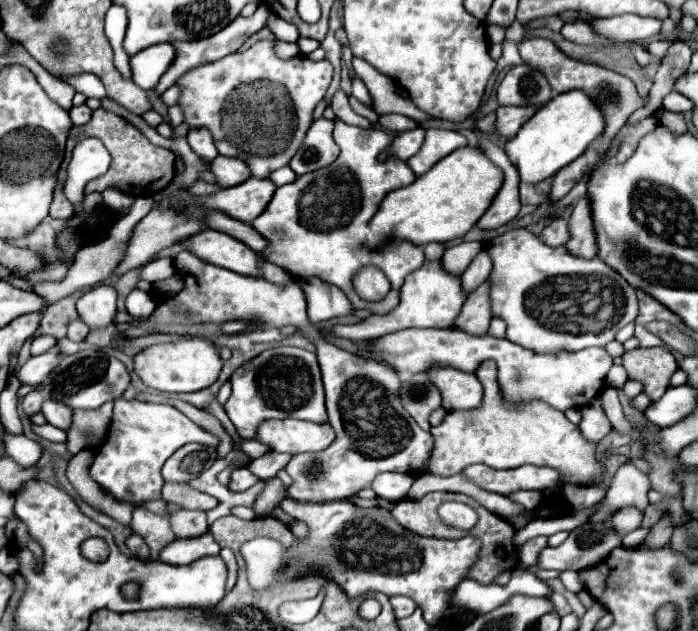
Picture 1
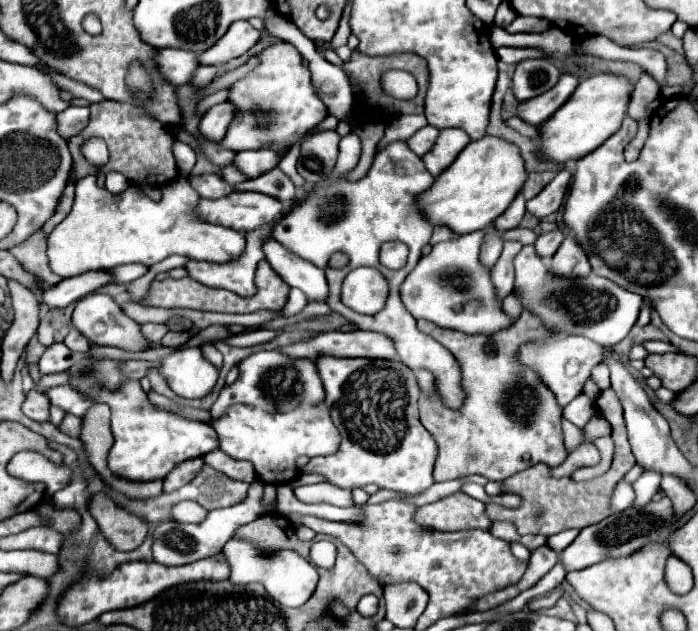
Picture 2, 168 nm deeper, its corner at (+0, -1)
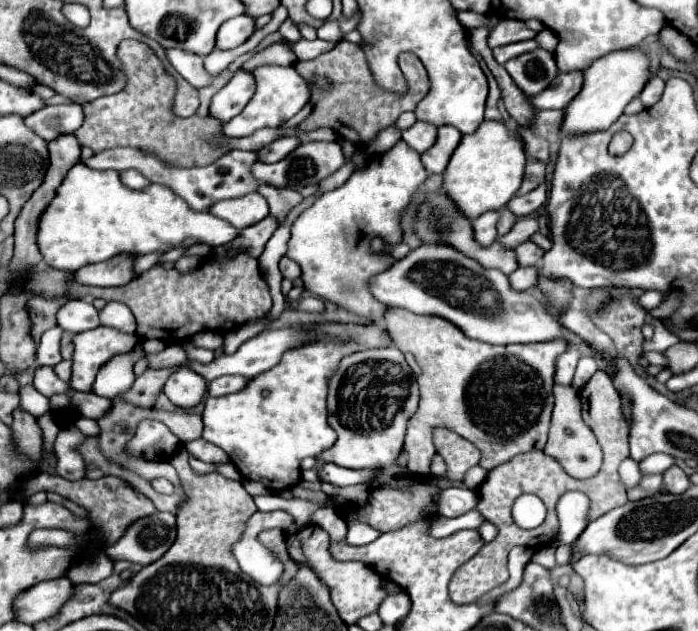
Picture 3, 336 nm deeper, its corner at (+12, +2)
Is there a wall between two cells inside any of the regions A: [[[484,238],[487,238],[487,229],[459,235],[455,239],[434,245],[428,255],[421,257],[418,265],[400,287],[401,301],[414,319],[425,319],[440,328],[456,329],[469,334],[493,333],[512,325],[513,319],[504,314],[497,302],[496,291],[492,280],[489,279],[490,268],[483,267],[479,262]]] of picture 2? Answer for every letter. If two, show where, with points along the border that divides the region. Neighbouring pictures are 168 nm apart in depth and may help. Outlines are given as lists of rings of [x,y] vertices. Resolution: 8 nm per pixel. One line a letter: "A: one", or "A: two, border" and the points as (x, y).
A: one

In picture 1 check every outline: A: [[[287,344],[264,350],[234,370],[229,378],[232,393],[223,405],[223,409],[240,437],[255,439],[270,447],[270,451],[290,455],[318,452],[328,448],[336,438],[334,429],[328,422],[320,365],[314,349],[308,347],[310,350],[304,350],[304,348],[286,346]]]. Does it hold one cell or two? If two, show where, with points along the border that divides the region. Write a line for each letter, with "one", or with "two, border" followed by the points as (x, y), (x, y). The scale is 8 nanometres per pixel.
A: two, border (327, 421), (319, 423), (294, 417), (268, 418), (264, 419), (255, 428), (255, 438)

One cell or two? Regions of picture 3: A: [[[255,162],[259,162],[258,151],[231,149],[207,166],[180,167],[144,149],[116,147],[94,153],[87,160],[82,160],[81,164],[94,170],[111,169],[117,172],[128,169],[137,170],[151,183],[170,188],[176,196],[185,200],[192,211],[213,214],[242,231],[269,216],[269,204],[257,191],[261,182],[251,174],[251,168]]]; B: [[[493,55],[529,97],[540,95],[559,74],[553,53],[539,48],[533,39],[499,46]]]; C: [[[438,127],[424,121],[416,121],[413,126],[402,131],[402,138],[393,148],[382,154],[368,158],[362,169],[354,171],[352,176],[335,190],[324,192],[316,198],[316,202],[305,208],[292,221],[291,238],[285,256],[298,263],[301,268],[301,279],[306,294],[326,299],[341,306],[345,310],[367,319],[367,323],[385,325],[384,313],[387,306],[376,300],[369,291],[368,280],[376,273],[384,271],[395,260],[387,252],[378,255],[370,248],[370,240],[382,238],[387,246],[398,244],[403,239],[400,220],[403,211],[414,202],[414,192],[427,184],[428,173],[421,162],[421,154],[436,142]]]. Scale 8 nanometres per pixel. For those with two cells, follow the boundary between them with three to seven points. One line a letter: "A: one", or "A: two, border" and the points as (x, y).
A: two, border (256, 191), (238, 198), (222, 199), (216, 202), (208, 210), (209, 212)
B: two, border (537, 47), (516, 57), (511, 57), (503, 65)
C: two, border (400, 139), (403, 139), (420, 155)

